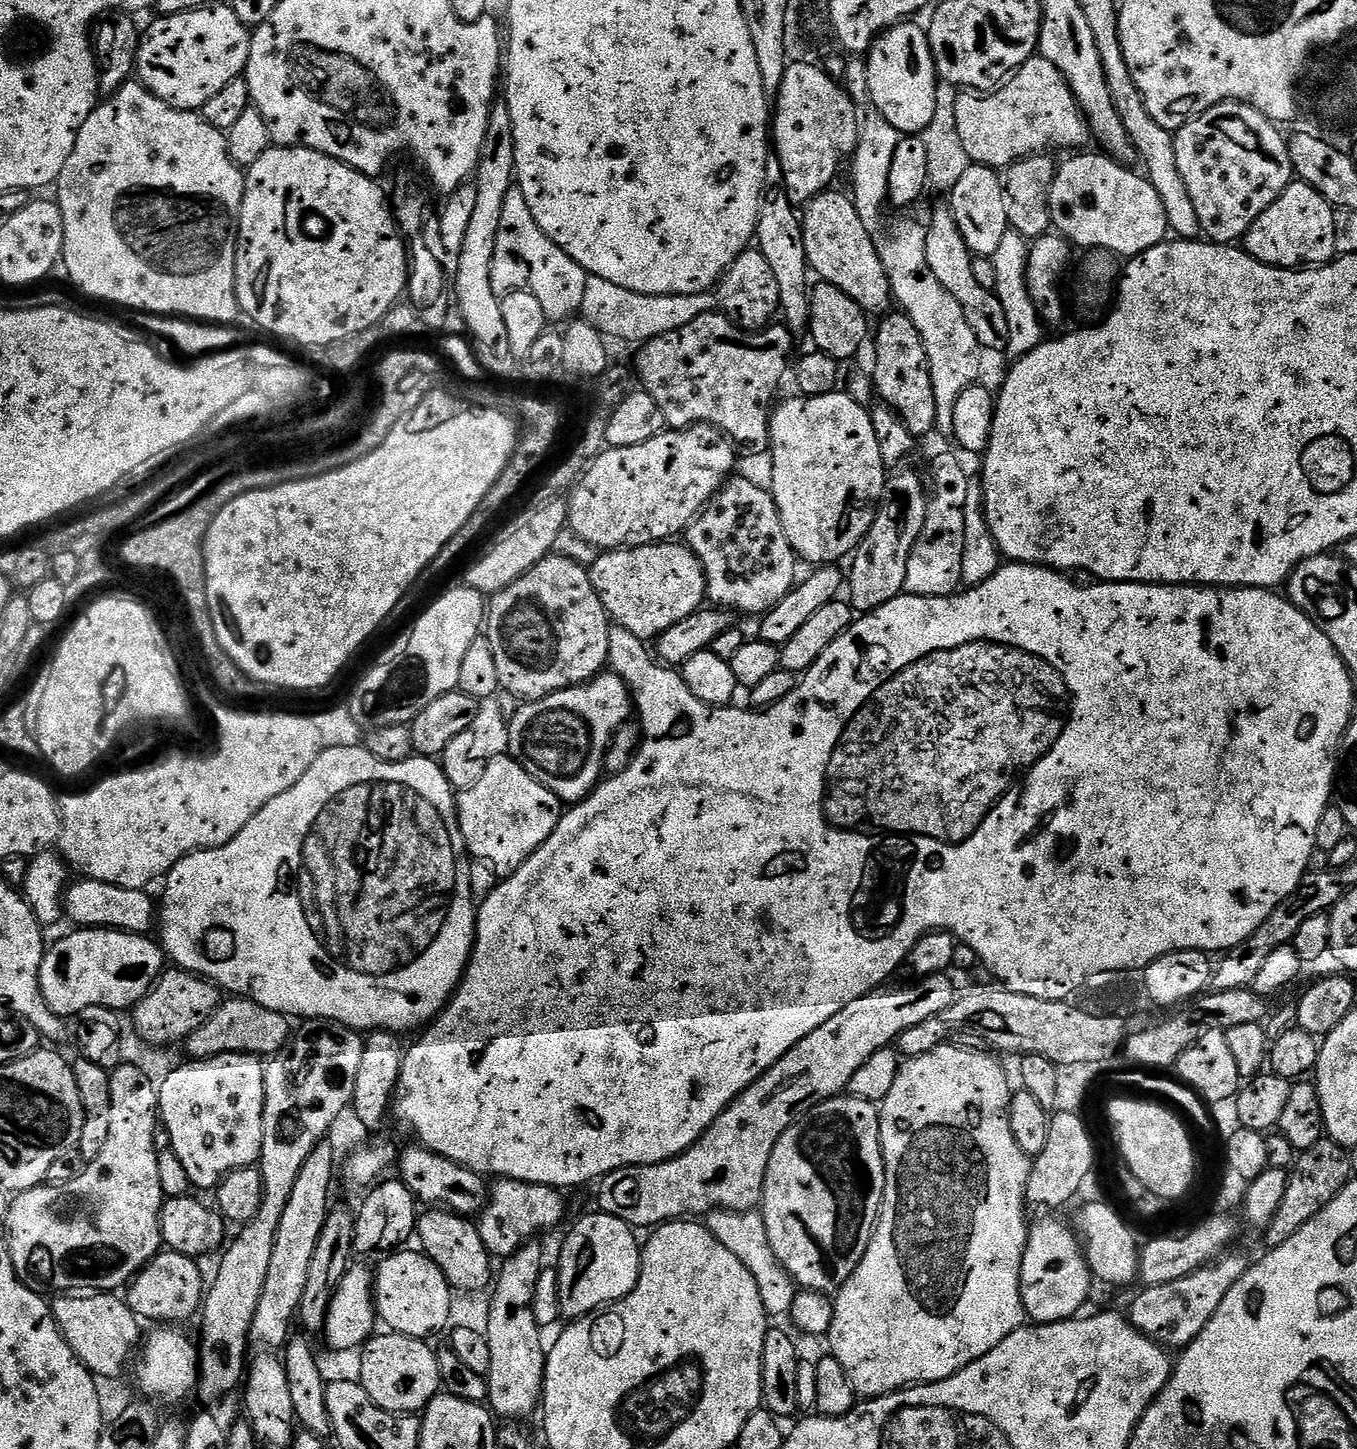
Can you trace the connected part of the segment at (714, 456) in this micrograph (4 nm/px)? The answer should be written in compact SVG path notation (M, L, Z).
M697 424L691 428L682 428L679 430L665 430L660 432L650 442L642 442L638 446L626 446L625 448L605 447L599 456L593 460L582 475L575 481L571 489L568 501L568 521L567 527L578 538L582 538L594 546L597 550L615 550L618 548L640 548L644 544L654 544L657 542L668 542L685 531L688 525L699 516L704 509L704 505L711 500L714 493L724 485L725 480L733 475L734 469L738 464L738 456L734 453L733 445L722 435L719 428L713 428L706 424Z

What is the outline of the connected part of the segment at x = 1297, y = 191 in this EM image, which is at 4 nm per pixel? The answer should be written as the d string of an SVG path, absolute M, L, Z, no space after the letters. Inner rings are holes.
M1293 182L1269 208L1258 214L1242 244L1258 262L1275 268L1303 270L1309 266L1330 264L1337 255L1335 217L1336 209L1322 198L1322 194L1318 194L1318 190L1303 182Z

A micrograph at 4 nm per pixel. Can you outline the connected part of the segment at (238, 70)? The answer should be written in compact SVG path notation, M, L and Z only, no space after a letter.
M224 2L177 16L160 16L143 29L135 75L139 83L171 108L195 112L202 110L214 94L226 90L230 82L243 77L251 45L252 32L238 22L238 14Z

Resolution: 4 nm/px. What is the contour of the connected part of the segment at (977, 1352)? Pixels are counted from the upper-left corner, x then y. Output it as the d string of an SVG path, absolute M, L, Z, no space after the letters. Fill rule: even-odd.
M941 1046L930 1050L930 1054L922 1054L913 1060L905 1059L900 1065L898 1078L894 1078L894 1087L879 1105L880 1145L884 1151L886 1170L884 1201L880 1207L880 1218L876 1222L876 1232L872 1235L862 1262L858 1262L858 1270L854 1270L851 1278L835 1293L836 1317L826 1337L826 1343L832 1347L829 1348L831 1356L839 1362L842 1370L846 1370L846 1378L850 1378L850 1386L854 1386L857 1397L888 1396L891 1392L899 1392L901 1388L933 1384L950 1378L966 1366L978 1362L978 1358L990 1354L994 1346L998 1346L1011 1332L1025 1323L1026 1313L1020 1297L1020 1275L1030 1231L1030 1220L1024 1217L1024 1195L1032 1160L1019 1148L1011 1134L1008 1106L1014 1088L1008 1085L1007 1070L995 1058L997 1059L988 1050Z

